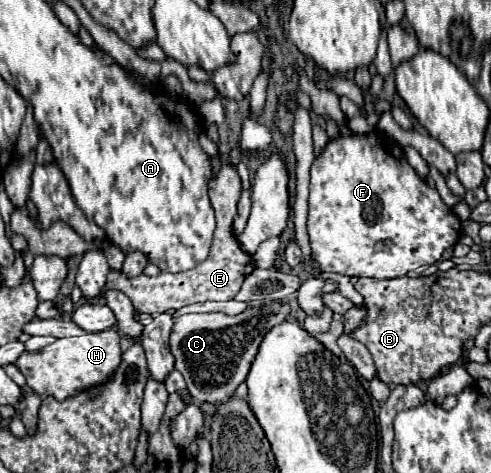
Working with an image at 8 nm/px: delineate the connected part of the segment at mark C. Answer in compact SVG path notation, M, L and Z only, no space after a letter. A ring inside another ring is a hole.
M272 301L266 305L254 305L248 307L246 311L242 311L240 315L226 315L226 313L200 313L200 315L184 315L184 317L176 317L174 327L172 327L172 335L170 335L170 349L176 357L176 369L184 375L186 383L188 383L188 391L192 395L192 399L196 399L198 403L220 403L220 401L228 401L228 397L234 395L236 387L246 379L250 365L258 353L258 347L262 343L262 339L266 337L266 333L284 323L290 315L290 305L288 303L280 303L280 301Z

